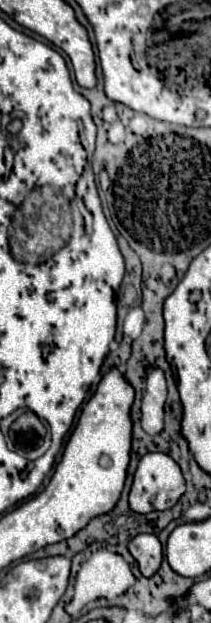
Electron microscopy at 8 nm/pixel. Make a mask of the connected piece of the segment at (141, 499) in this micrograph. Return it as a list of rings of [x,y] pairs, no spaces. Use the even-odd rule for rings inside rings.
[[[146,453],[136,469],[130,507],[136,513],[164,511],[184,495],[186,481],[178,463],[166,453]]]

